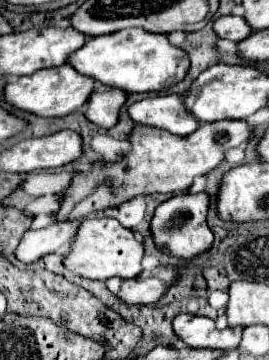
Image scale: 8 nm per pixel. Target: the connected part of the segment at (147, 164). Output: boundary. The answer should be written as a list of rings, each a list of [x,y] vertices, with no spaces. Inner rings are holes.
[[[222,119],[202,123],[192,135],[172,135],[156,127],[136,125],[130,143],[132,151],[122,163],[94,163],[88,173],[76,173],[70,189],[62,195],[58,219],[80,219],[108,207],[116,207],[140,193],[174,193],[186,191],[194,177],[210,173],[224,161],[224,153],[232,147],[246,145],[252,139],[252,127],[242,119]]]

